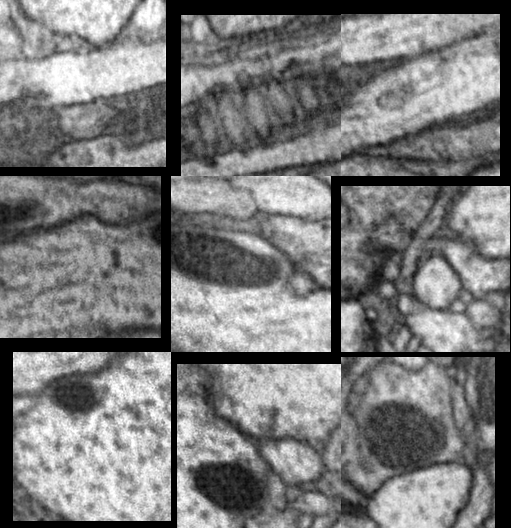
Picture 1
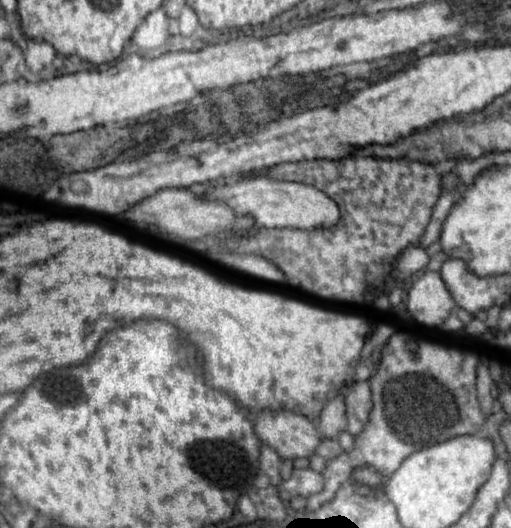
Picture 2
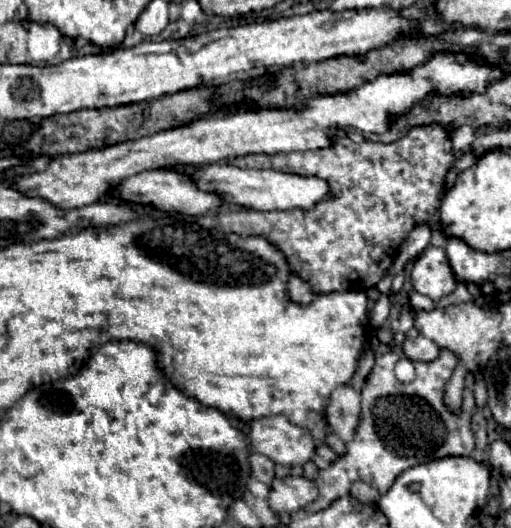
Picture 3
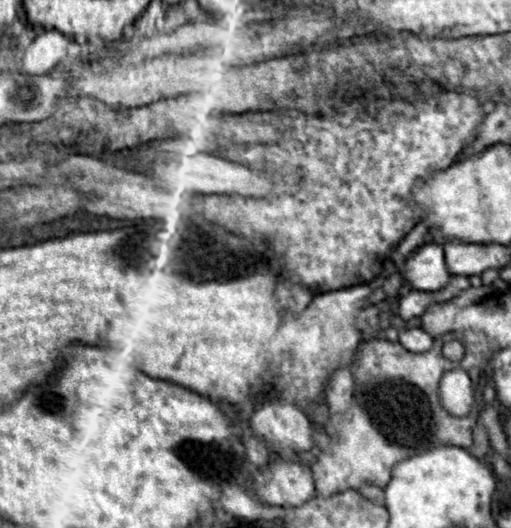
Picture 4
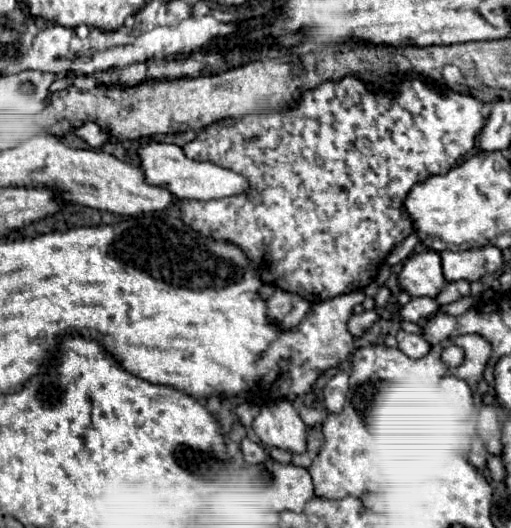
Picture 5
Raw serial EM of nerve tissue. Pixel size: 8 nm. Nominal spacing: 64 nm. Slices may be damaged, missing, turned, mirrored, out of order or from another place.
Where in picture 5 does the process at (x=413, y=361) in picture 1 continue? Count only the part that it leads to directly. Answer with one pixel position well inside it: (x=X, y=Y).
(x=414, y=346)

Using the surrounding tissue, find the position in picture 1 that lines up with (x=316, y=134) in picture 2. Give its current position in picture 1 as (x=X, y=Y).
(x=329, y=137)

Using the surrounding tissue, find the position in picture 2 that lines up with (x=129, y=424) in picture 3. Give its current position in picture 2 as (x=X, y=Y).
(x=132, y=411)

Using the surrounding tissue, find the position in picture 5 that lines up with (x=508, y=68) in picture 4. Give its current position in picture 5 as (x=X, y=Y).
(x=506, y=74)

